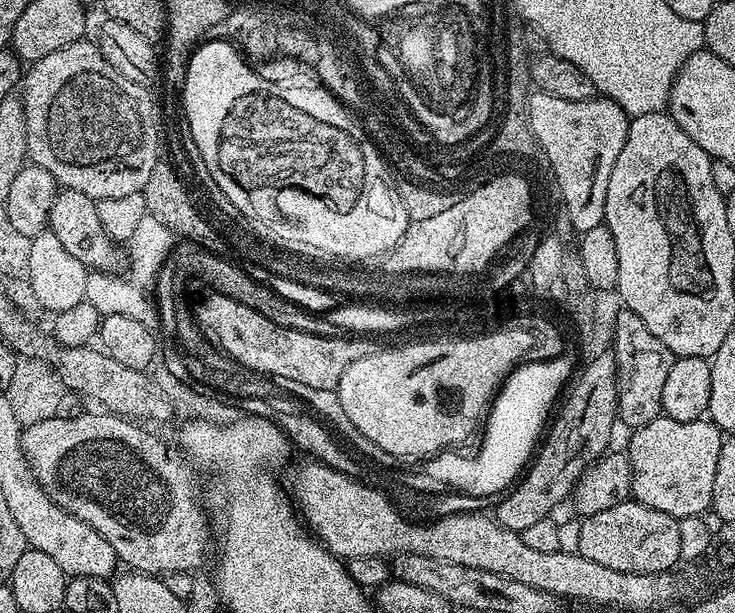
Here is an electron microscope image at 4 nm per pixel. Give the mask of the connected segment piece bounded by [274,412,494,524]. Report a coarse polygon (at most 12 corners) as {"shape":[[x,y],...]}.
{"shape":[[312,420],[274,422],[305,457],[376,488],[417,524],[487,513],[491,496],[423,480],[374,442],[340,448]]}

